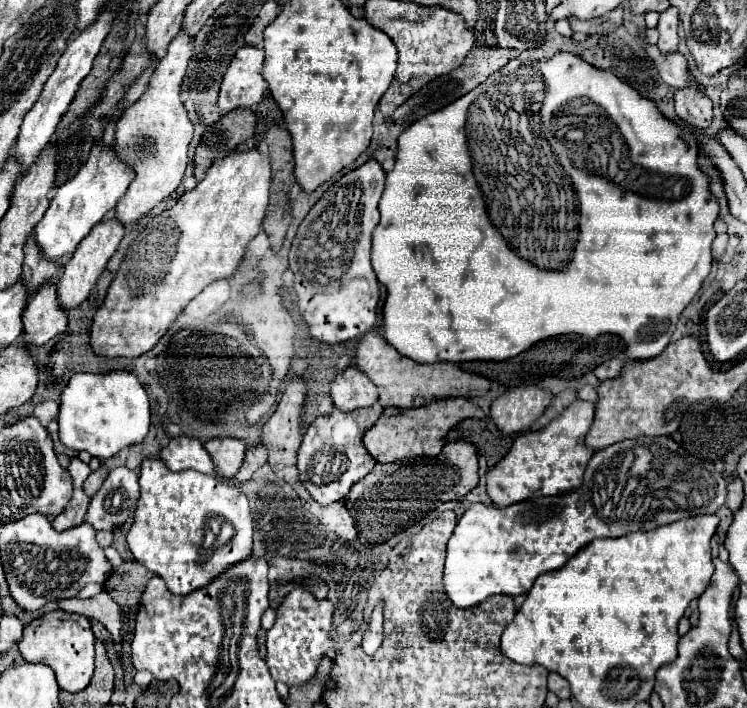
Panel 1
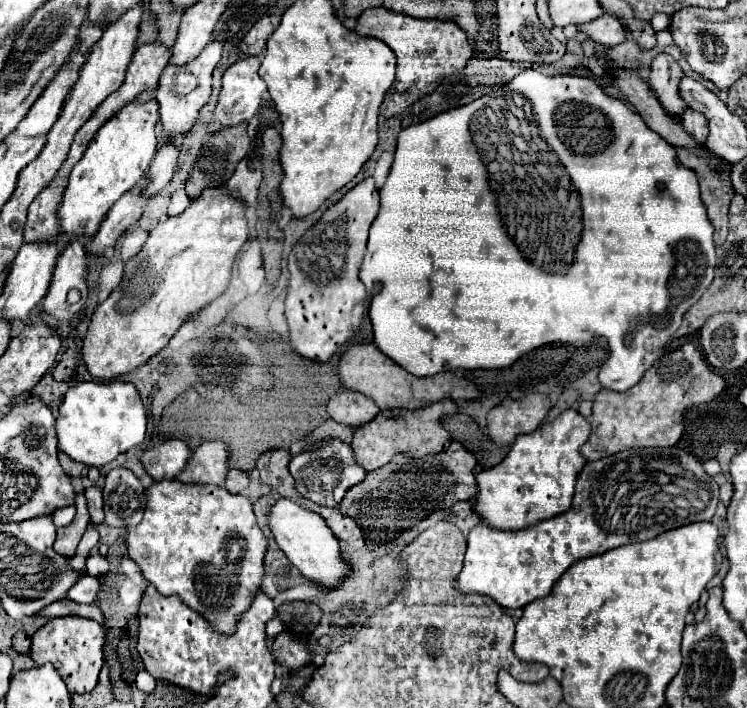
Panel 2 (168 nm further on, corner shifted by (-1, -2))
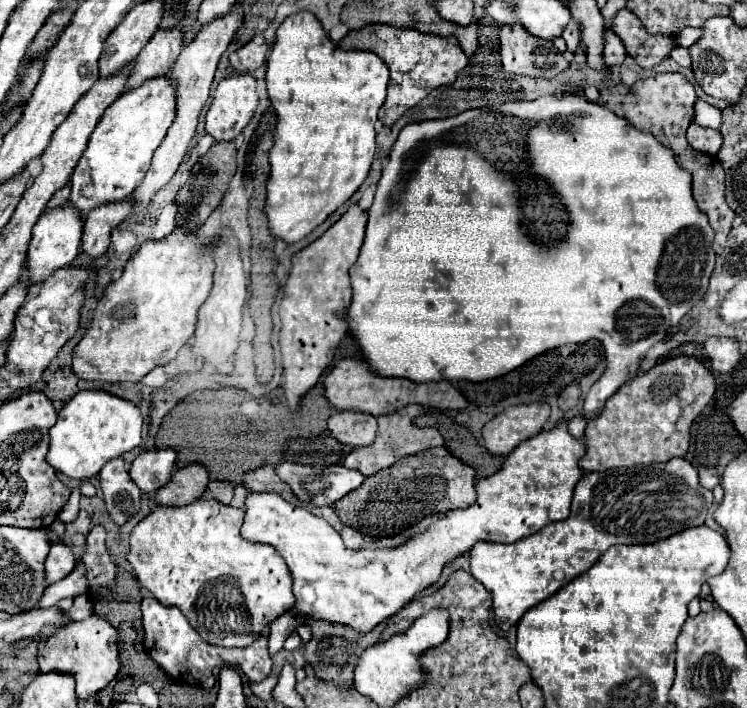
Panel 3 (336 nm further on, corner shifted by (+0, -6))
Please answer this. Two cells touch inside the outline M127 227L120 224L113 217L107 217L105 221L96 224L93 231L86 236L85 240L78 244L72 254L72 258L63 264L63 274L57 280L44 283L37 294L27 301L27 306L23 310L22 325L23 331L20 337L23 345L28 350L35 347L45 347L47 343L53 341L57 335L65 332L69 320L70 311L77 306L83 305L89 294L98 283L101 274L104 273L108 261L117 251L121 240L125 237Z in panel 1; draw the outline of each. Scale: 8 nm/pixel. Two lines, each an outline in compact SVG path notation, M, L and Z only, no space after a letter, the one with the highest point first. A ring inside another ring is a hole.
M108 216L105 221L96 224L93 231L86 236L86 239L82 240L81 244L78 244L72 254L72 258L66 264L63 264L63 274L56 280L57 302L62 311L68 314L73 309L76 309L77 306L85 303L87 298L89 298L89 294L91 294L91 291L98 283L101 274L104 273L108 261L117 251L126 232L127 227L125 225Z
M56 280L44 283L37 294L27 301L21 320L23 331L20 339L30 351L35 347L44 348L57 335L65 332L69 315L58 306Z

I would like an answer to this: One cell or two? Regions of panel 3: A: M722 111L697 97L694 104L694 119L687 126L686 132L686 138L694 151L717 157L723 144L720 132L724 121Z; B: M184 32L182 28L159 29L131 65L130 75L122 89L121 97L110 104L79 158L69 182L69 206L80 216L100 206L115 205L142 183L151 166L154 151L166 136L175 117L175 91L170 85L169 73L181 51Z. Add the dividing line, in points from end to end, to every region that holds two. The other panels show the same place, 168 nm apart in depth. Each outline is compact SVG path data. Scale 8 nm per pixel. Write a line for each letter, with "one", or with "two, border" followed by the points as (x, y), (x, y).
A: two, border (693, 121), (706, 127), (719, 131)
B: two, border (168, 75), (162, 74), (148, 79), (140, 86), (128, 89), (121, 94)

